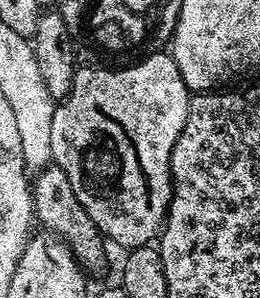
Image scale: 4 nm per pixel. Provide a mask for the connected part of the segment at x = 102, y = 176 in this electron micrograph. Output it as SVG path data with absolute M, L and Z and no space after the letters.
M164 53L120 71L80 66L70 95L56 106L51 138L54 166L65 169L77 201L89 213L99 234L122 249L146 247L158 240L171 204L171 150L181 137L181 129L185 129L190 104L187 81L181 77L178 63Z

